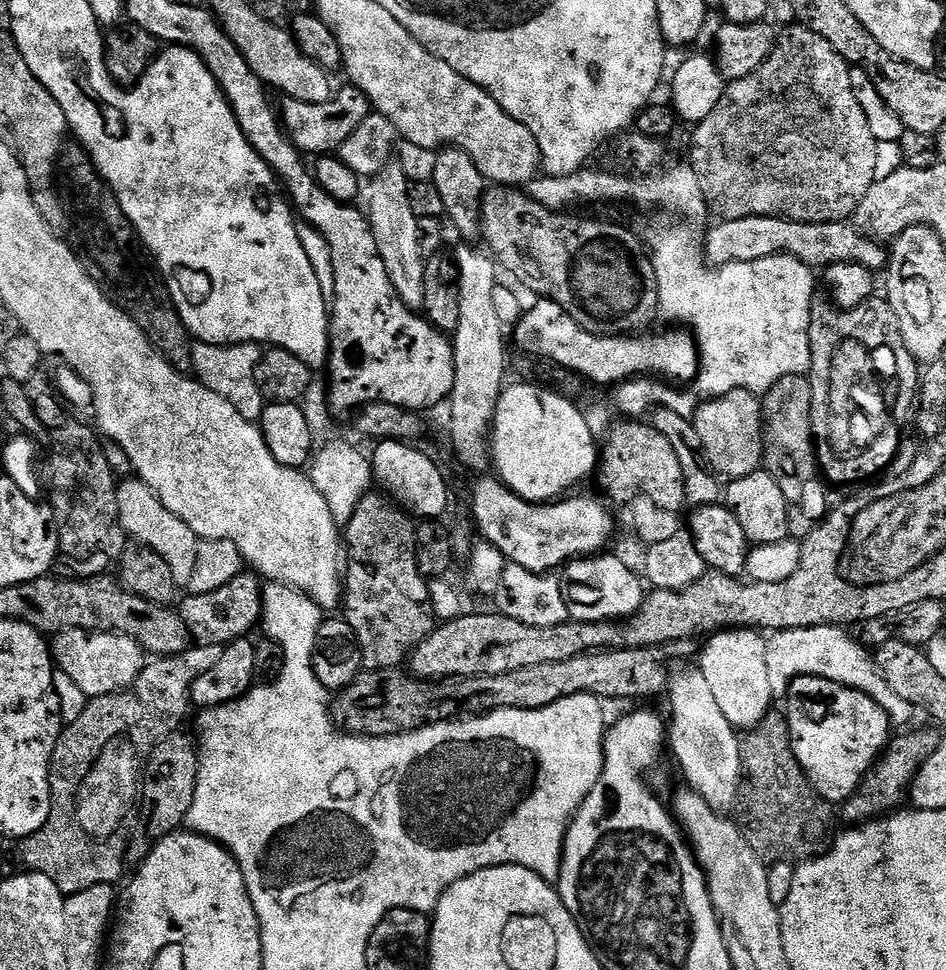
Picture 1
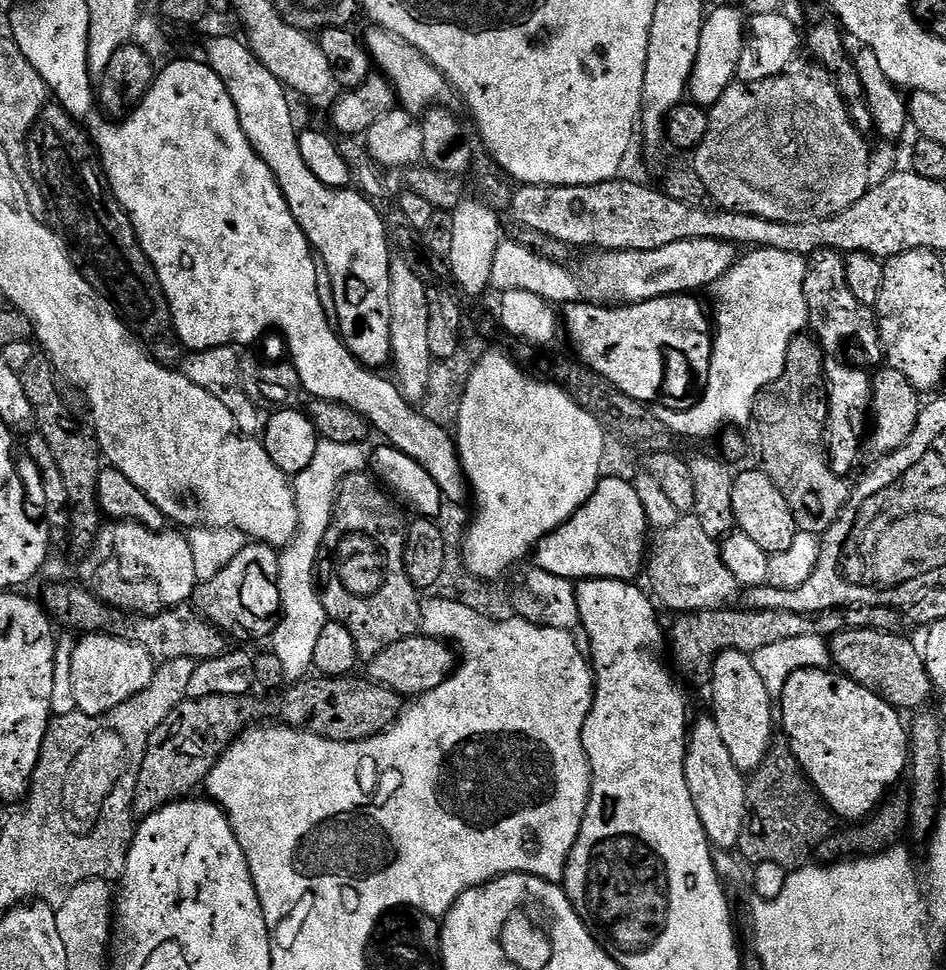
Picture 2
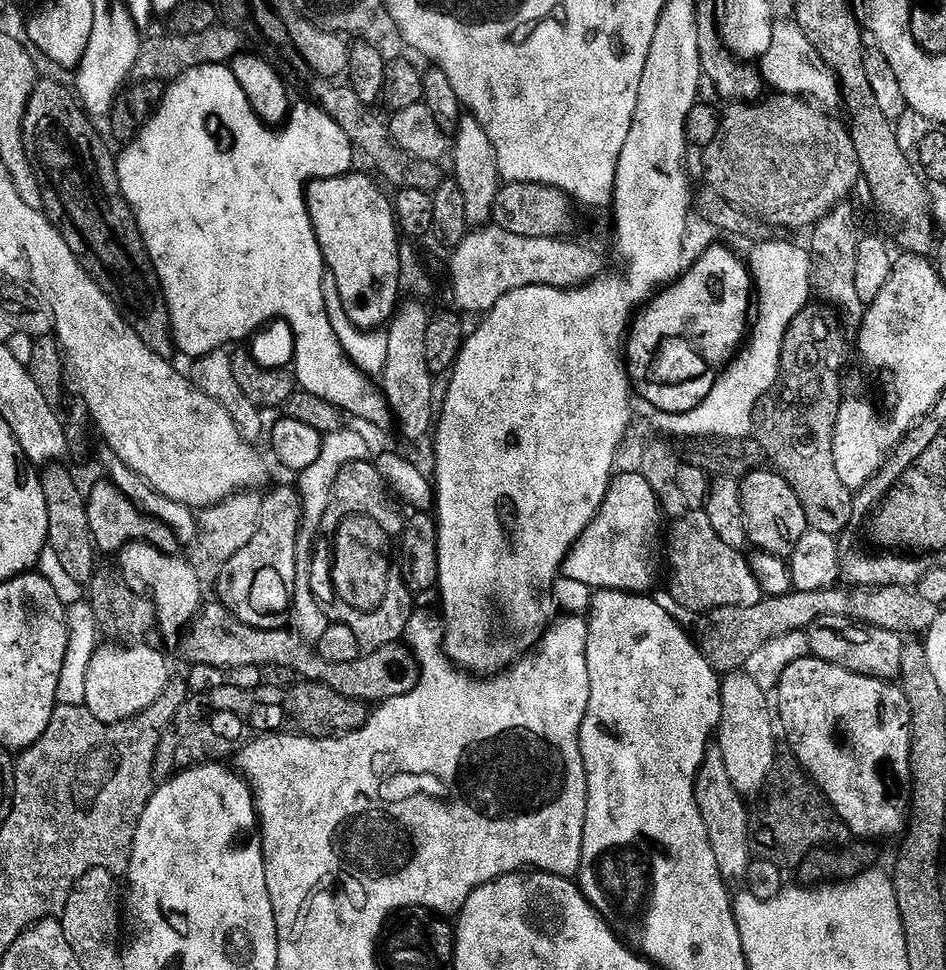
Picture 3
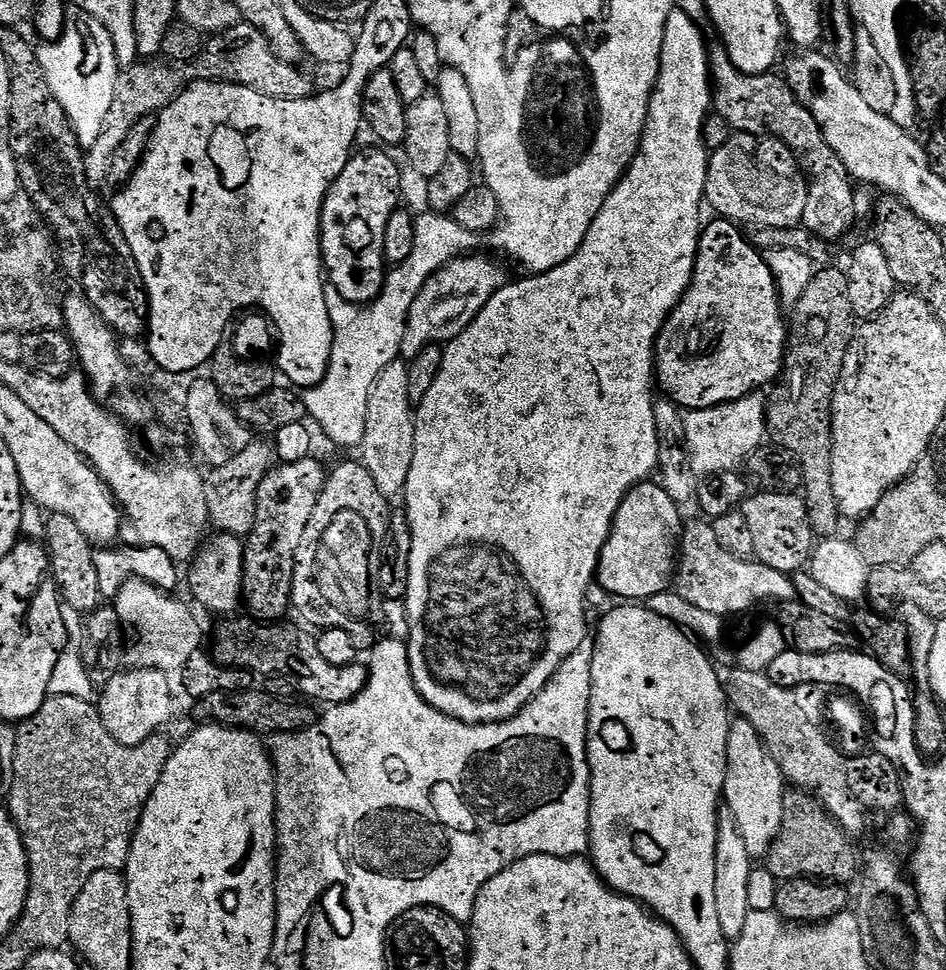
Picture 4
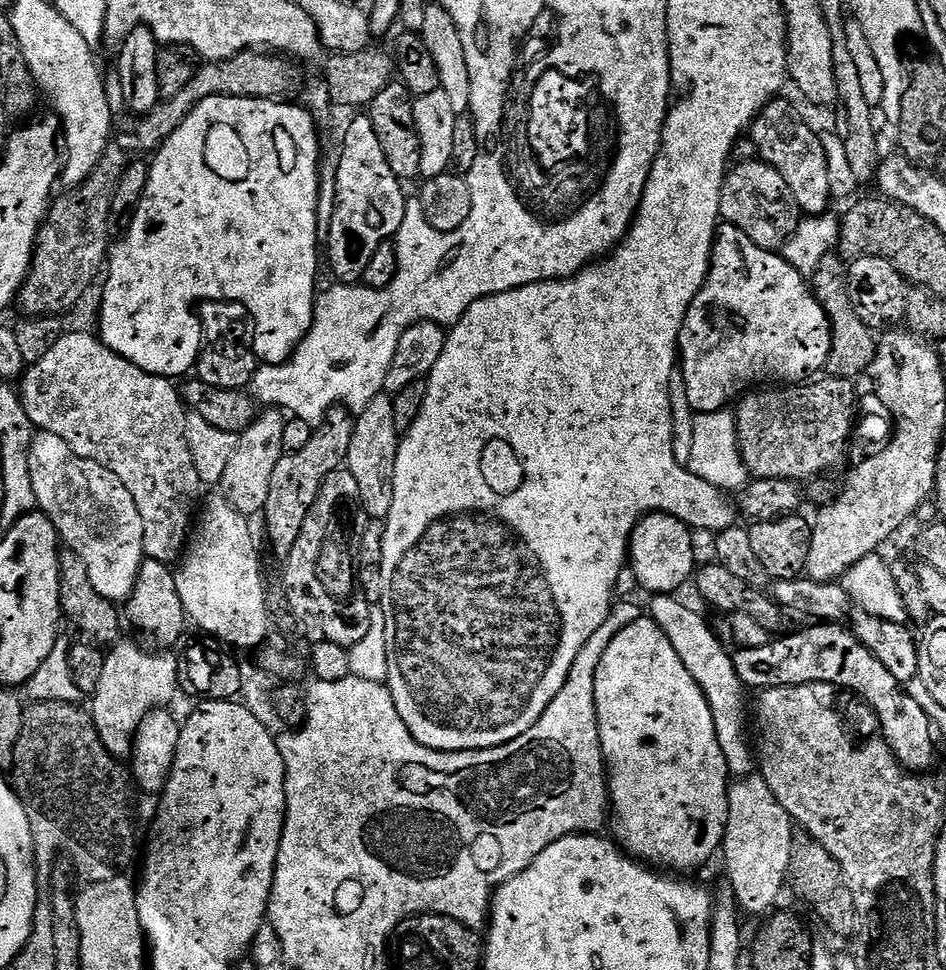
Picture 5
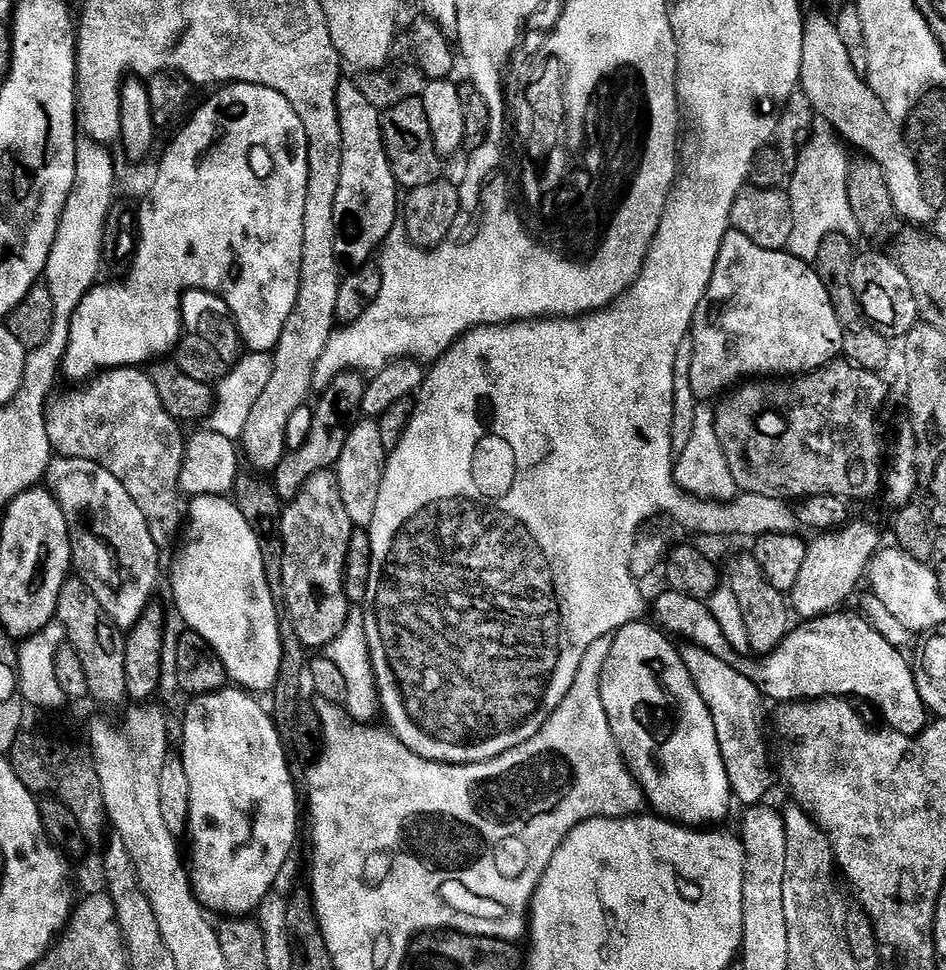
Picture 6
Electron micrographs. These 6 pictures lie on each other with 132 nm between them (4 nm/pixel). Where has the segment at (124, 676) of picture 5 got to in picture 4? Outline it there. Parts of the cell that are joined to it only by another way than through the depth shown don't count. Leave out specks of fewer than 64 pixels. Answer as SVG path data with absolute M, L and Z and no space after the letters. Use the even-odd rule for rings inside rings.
M127 580L118 590L114 598L114 607L121 625L126 629L126 644L128 640L128 652L126 660L133 668L156 668L159 672L169 674L179 673L185 666L190 654L201 651L200 624L196 616L180 600L175 600L175 595L156 588L146 580Z

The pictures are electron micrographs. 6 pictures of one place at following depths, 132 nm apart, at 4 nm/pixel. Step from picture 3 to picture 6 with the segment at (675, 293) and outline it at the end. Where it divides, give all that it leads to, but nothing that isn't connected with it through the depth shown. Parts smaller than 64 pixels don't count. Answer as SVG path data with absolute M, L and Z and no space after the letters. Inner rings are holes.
M729 230L722 238L722 246L718 250L710 286L706 290L702 302L698 302L698 310L692 319L690 339L694 346L694 363L690 366L690 386L694 390L697 401L700 402L708 402L711 396L719 397L721 394L727 393L733 386L739 385L749 378L795 378L806 372L817 372L819 368L825 368L826 365L833 363L844 351L842 322L838 322L834 302L830 298L826 286L822 286L822 278L818 278L815 267L809 261L800 260L787 250L766 250L762 246L750 242L750 238L746 238L746 234L735 230Z

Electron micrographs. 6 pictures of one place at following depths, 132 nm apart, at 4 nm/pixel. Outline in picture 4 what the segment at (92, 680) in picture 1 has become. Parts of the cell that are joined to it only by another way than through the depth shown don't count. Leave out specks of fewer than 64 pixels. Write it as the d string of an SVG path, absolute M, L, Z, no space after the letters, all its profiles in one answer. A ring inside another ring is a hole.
M133 668L121 670L108 679L103 685L102 695L98 700L100 709L100 720L106 726L106 730L122 746L136 748L142 742L146 742L157 735L172 720L172 684L169 673L159 672L156 668Z

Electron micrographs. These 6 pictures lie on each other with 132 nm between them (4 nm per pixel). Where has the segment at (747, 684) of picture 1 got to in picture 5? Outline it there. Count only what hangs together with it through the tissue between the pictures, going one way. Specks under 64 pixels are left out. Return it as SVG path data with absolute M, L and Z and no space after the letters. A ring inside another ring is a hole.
M759 774L746 776L729 787L728 821L726 822L726 830L724 831L722 857L724 856L724 864L728 867L727 883L736 894L737 905L747 915L749 912L752 916L762 915L761 917L763 917L777 907L776 899L779 898L780 891L786 888L786 881L788 880L793 835L794 821L792 816L786 814L784 807L776 801L774 794L770 790L770 786L766 786L763 776Z

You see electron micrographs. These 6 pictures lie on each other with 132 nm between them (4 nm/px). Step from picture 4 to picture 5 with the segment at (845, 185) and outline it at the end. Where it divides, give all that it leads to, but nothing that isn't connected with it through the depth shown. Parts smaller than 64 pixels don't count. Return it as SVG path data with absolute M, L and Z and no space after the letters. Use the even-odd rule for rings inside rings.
M784 98L769 101L768 105L757 113L748 129L759 159L776 169L786 181L787 189L794 198L797 209L805 215L823 215L829 208L830 172L828 156L822 144L823 139L808 128L793 112Z

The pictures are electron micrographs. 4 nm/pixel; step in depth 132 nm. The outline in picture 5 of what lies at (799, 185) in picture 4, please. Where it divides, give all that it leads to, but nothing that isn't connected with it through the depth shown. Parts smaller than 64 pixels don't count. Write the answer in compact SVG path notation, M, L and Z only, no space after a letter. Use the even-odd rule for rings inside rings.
M759 158L735 168L736 165L725 175L724 185L720 187L720 220L742 230L742 234L758 246L769 250L783 249L784 243L796 232L798 223L798 209L786 181L776 169Z

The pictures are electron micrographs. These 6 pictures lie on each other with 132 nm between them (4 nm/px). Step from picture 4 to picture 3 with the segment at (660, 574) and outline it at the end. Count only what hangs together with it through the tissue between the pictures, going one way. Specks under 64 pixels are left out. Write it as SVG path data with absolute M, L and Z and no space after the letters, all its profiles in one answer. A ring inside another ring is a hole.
M638 470L617 473L608 485L606 498L603 500L598 514L576 540L576 545L570 549L568 557L564 559L563 575L586 584L593 590L631 592L633 594L647 593L656 576L654 558L658 540L660 538L661 541L662 538L662 532L660 536L662 522L664 522L664 516L660 511L657 495L650 487L650 482L647 482Z

